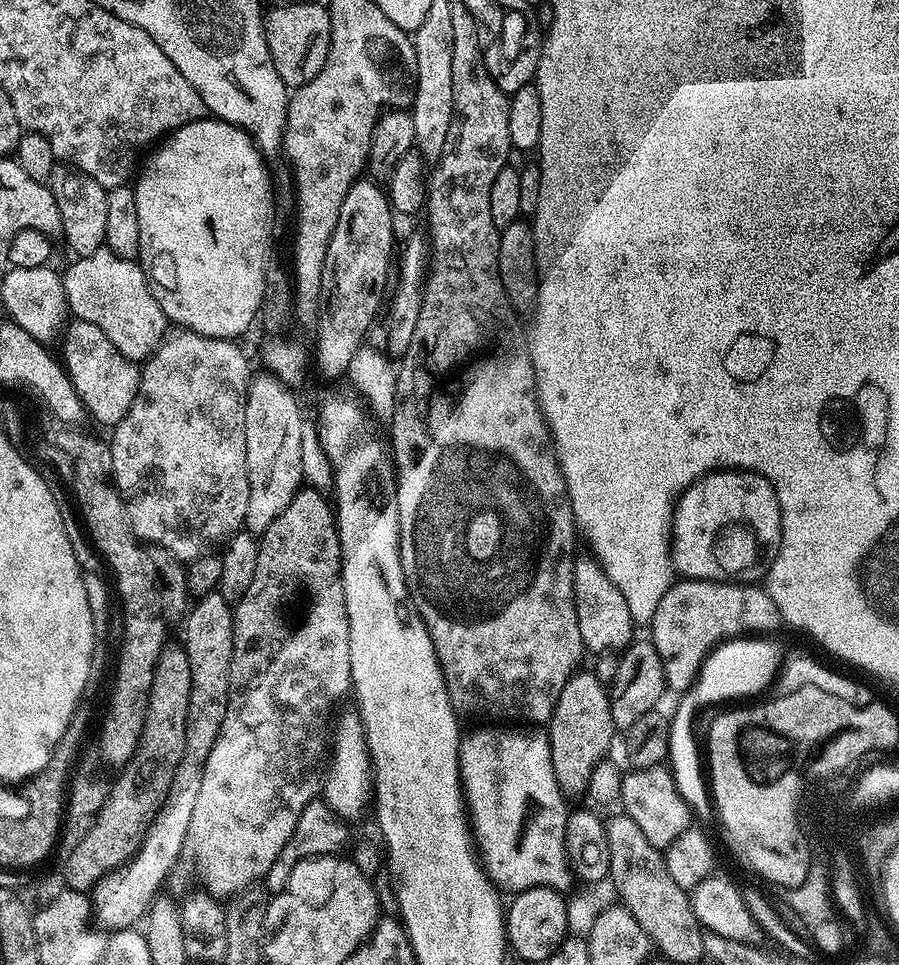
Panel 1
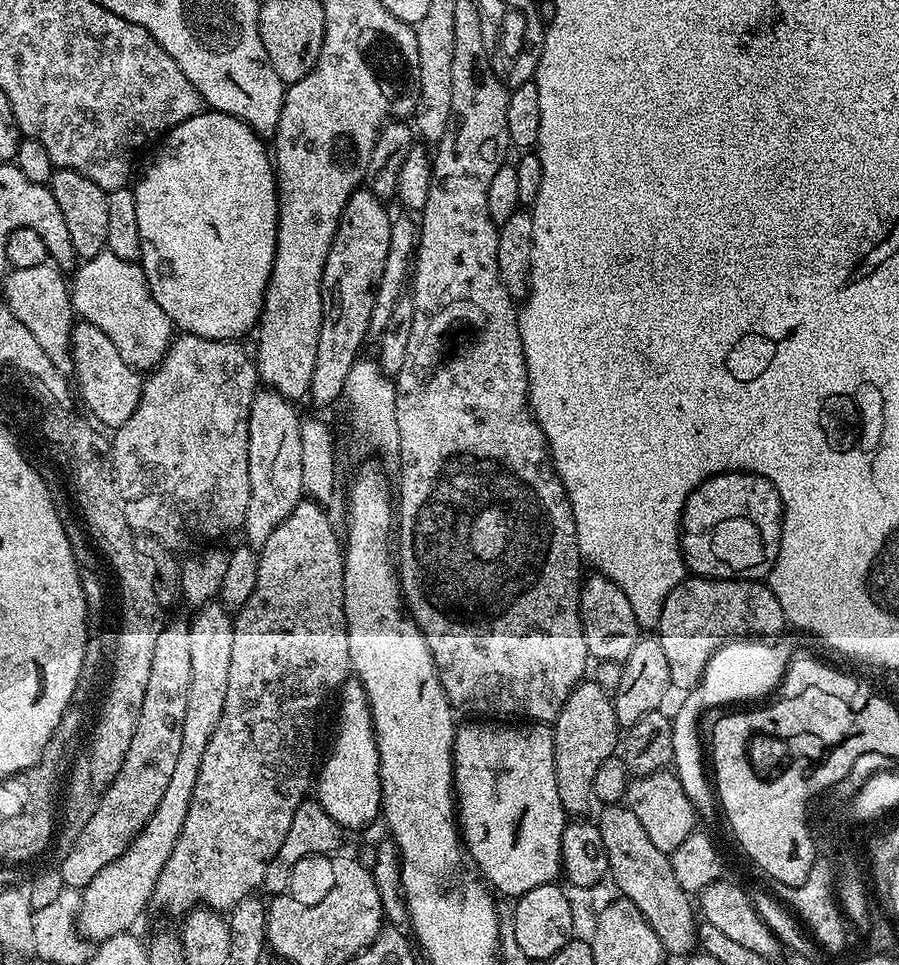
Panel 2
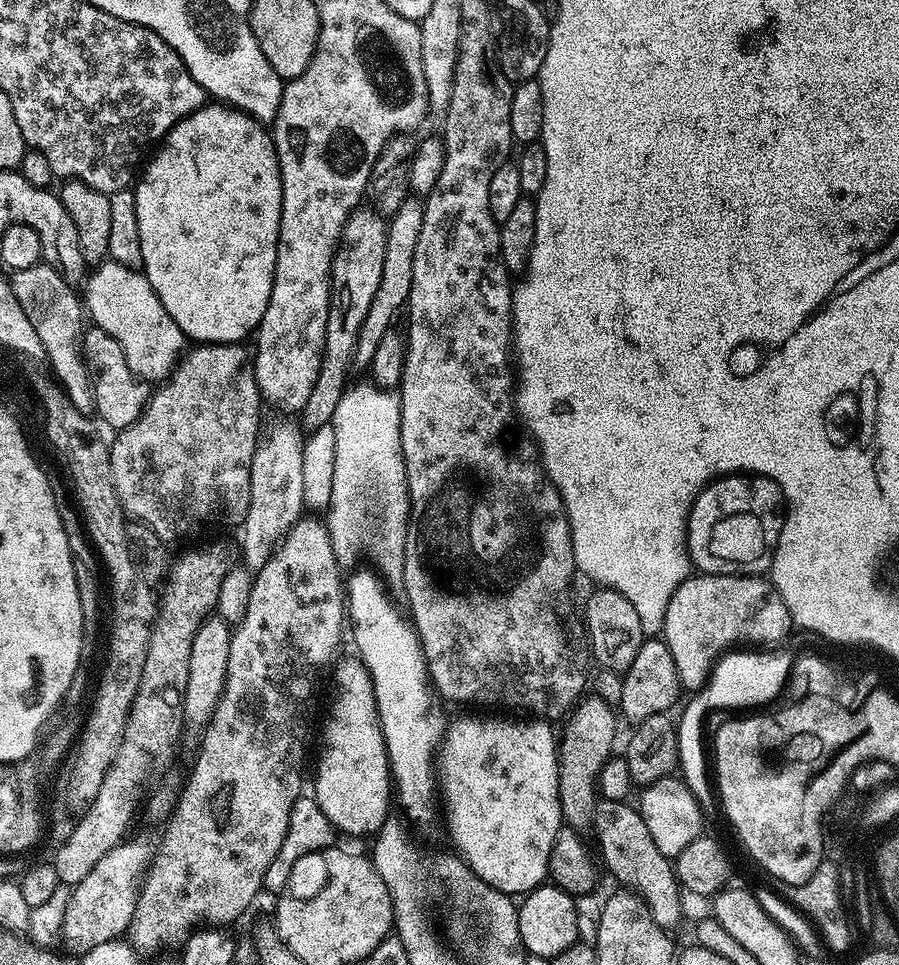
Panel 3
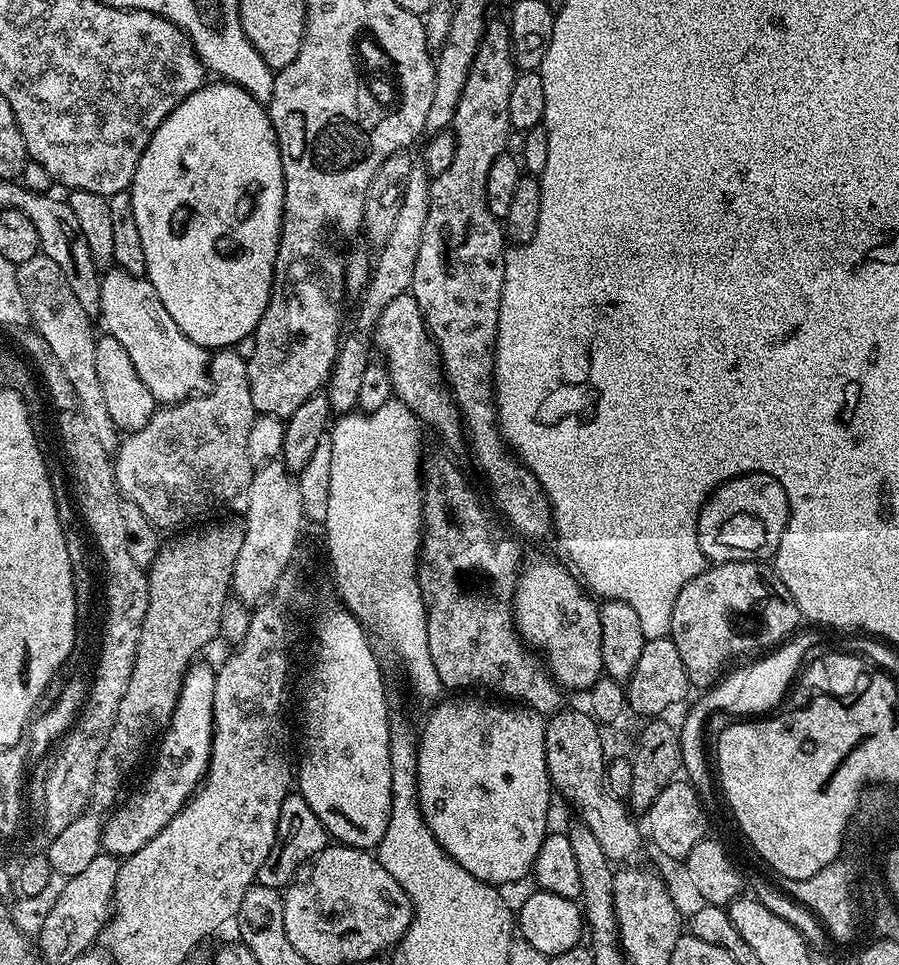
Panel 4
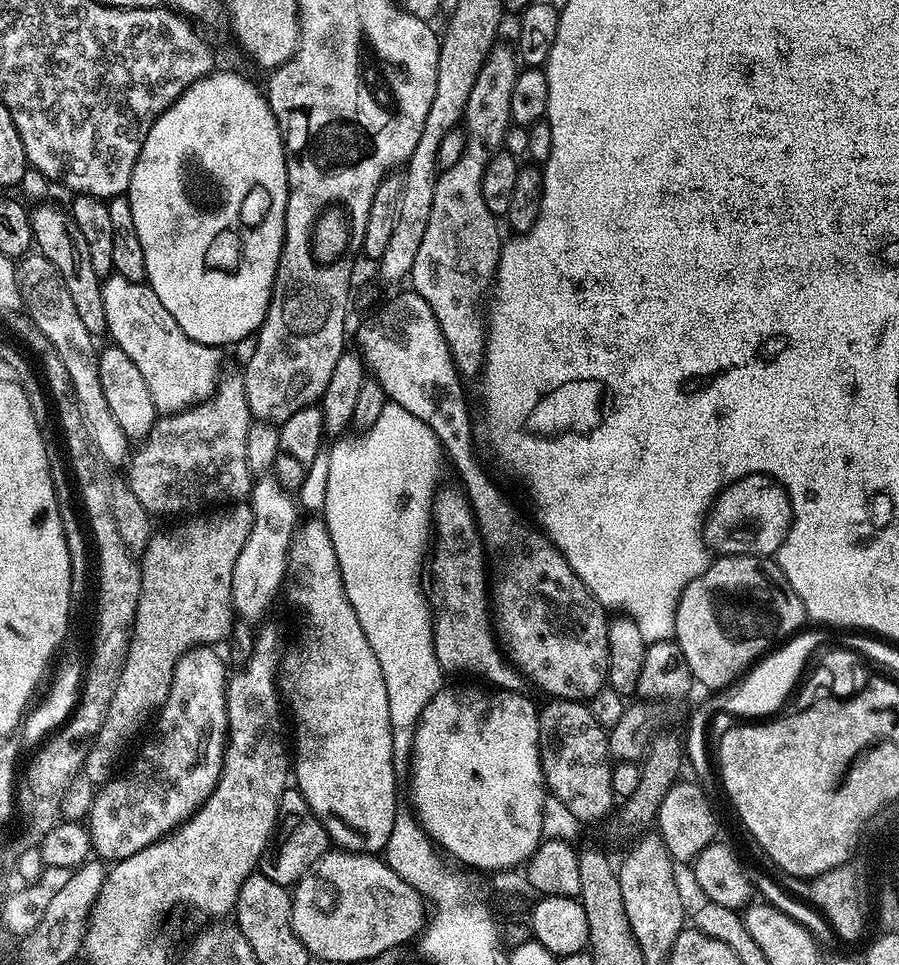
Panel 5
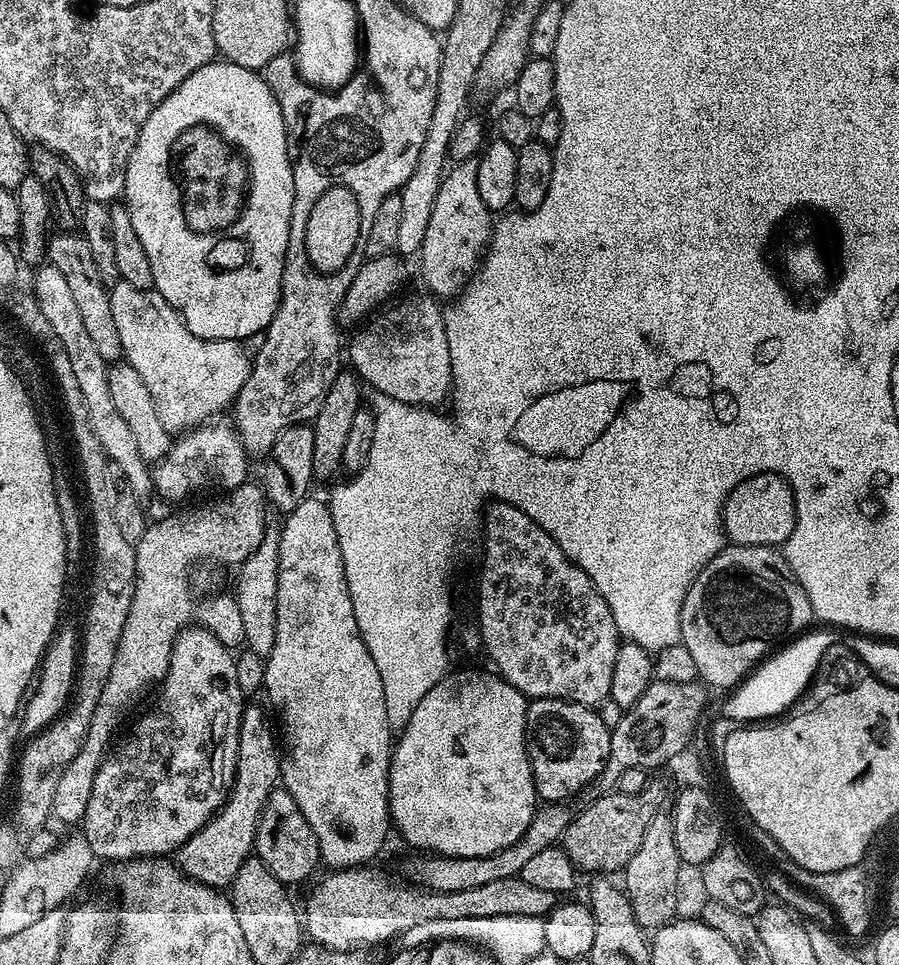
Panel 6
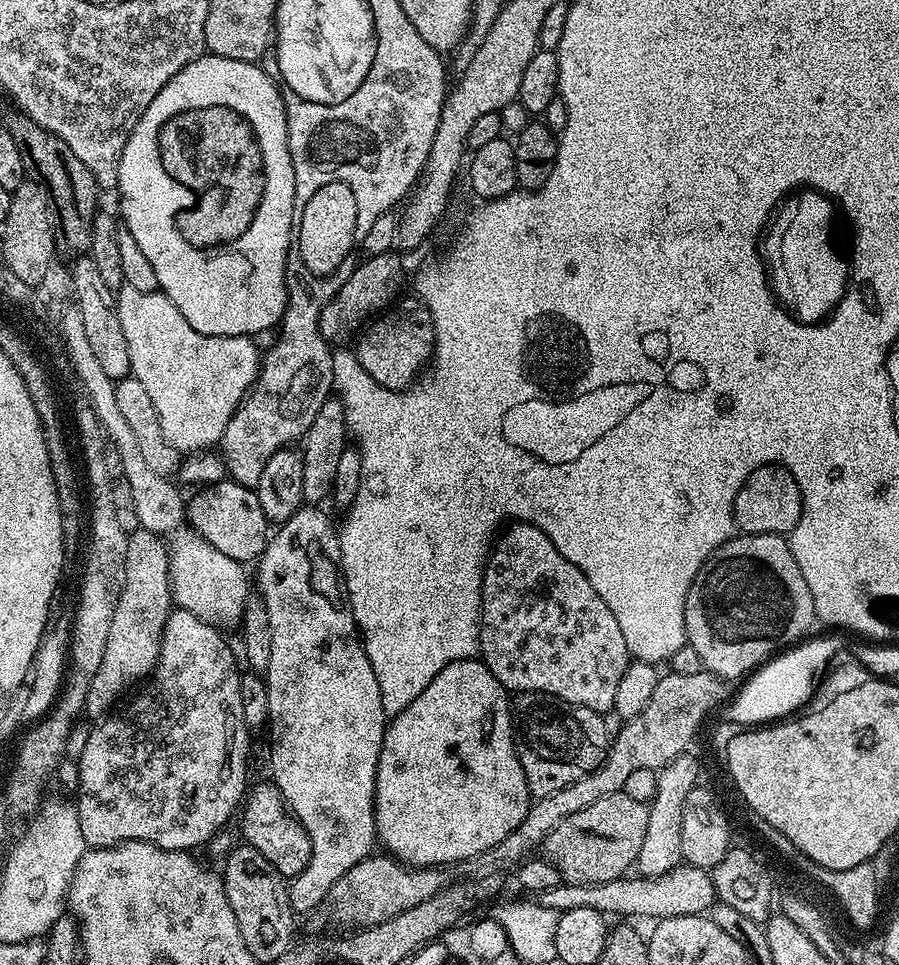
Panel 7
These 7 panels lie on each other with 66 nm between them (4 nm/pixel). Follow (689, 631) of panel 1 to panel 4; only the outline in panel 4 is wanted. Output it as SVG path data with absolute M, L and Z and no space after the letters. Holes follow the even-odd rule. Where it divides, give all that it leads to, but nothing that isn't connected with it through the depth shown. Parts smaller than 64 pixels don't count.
M759 560L712 564L705 567L698 578L682 586L682 594L678 594L678 602L674 602L670 639L678 646L682 662L686 662L689 685L696 687L697 684L700 690L713 687L725 675L731 656L744 656L747 652L760 654L765 650L775 649L799 629L796 627L802 624L802 617L798 606L790 590L786 590L779 571L775 567L768 567L772 566Z

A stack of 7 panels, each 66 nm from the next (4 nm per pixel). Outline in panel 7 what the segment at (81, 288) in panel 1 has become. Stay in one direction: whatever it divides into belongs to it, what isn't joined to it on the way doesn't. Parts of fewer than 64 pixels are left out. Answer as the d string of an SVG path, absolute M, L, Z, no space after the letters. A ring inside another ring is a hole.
M125 286L116 292L116 309L118 310L118 319L122 321L122 334L126 334L126 346L130 349L132 375L136 376L138 382L142 382L142 387L150 393L150 399L154 402L154 410L158 410L158 422L162 422L162 434L166 434L166 442L170 442L170 446L174 446L182 454L195 454L219 445L224 439L224 431L232 416L240 408L240 403L244 401L244 397L248 395L248 391L254 386L254 382L260 377L262 352L261 349L256 349L255 343L257 341L251 336L198 334L194 330L194 326L190 326L190 322L186 322L186 318L182 318L178 306L174 306L174 302L170 302L170 298L166 298L161 291L139 292Z

